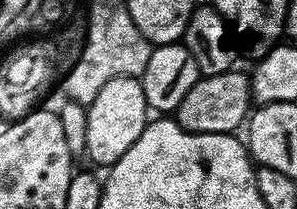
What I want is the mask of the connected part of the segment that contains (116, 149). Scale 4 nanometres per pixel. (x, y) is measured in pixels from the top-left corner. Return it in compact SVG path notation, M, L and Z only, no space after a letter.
M114 78L97 92L93 104L87 106L87 123L85 124L85 154L102 168L110 168L114 162L121 160L129 148L141 136L149 121L149 107L145 100L143 83L139 78Z

